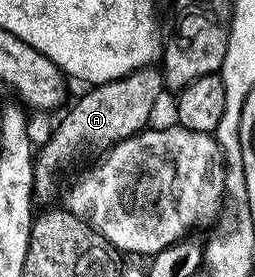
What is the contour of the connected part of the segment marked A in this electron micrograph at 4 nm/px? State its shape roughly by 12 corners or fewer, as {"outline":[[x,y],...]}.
{"outline":[[147,67],[85,91],[37,150],[34,195],[54,168],[105,151],[151,124],[164,93]]}

